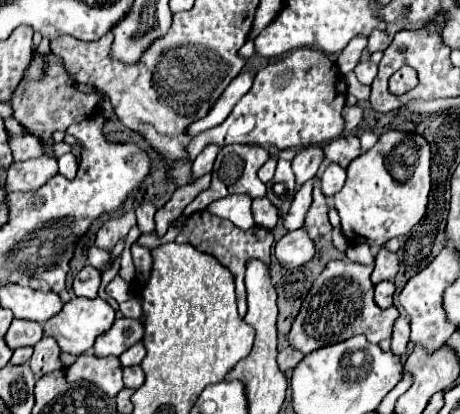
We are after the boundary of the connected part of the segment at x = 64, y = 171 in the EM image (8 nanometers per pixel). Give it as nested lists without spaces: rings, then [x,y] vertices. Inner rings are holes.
[[[64,154],[58,158],[58,166],[60,166],[60,174],[66,178],[74,178],[76,176],[76,168],[78,168],[78,160],[74,154]]]

